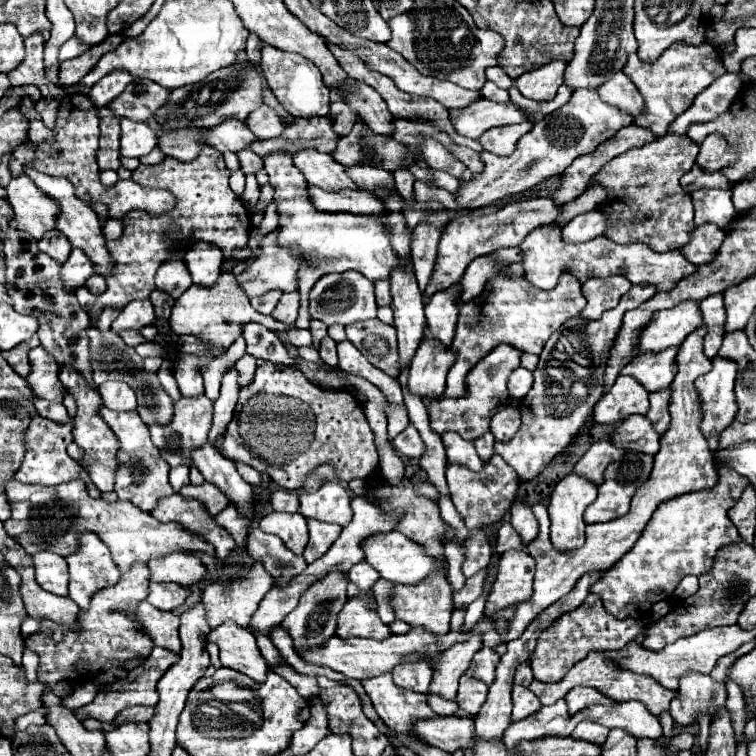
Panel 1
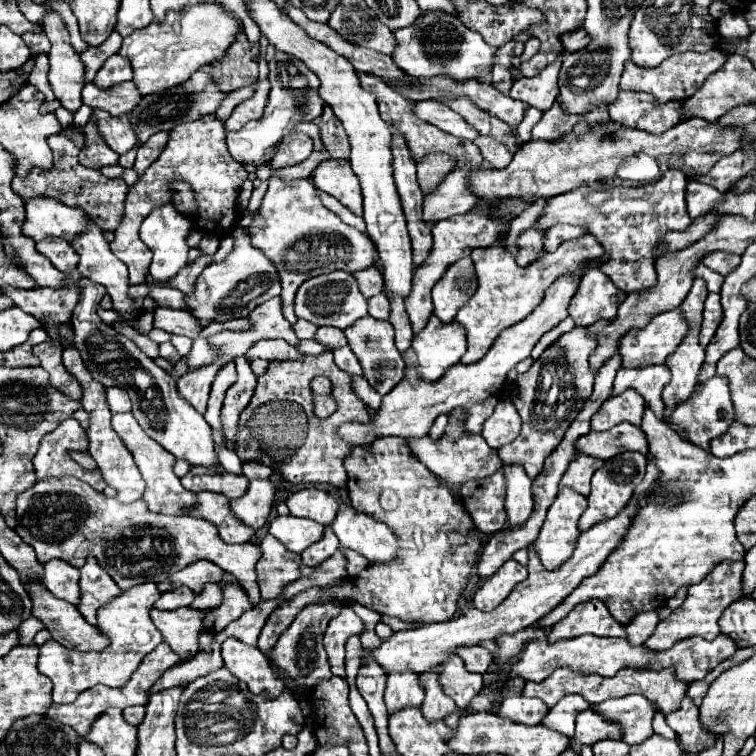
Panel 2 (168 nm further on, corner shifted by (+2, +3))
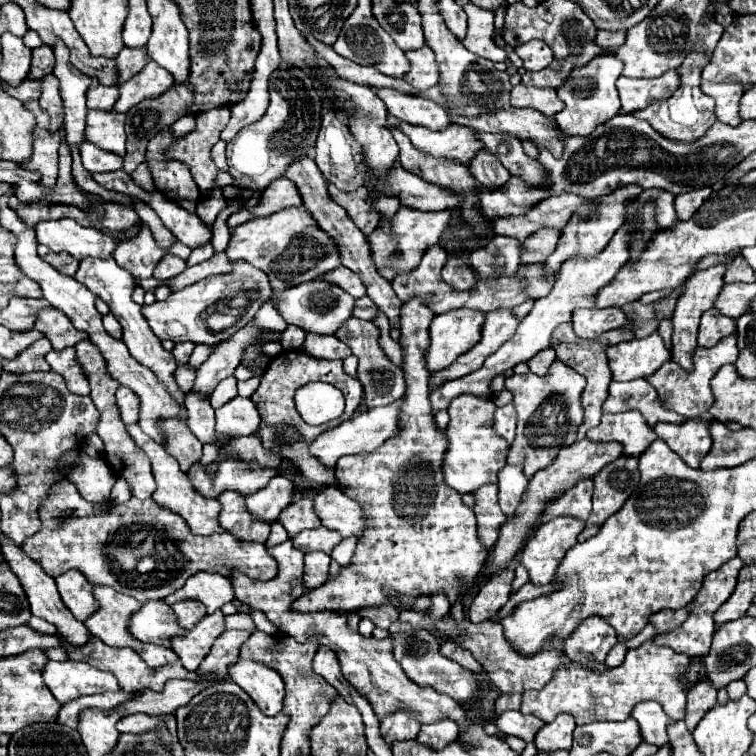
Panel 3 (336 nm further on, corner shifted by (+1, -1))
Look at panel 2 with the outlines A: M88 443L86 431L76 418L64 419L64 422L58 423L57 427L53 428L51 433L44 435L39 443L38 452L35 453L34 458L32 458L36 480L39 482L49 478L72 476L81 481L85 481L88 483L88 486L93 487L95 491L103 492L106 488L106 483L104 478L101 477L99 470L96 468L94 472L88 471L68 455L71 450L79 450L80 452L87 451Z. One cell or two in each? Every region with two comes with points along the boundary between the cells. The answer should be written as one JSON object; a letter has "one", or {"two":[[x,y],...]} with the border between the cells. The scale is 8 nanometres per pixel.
{"A":"one"}

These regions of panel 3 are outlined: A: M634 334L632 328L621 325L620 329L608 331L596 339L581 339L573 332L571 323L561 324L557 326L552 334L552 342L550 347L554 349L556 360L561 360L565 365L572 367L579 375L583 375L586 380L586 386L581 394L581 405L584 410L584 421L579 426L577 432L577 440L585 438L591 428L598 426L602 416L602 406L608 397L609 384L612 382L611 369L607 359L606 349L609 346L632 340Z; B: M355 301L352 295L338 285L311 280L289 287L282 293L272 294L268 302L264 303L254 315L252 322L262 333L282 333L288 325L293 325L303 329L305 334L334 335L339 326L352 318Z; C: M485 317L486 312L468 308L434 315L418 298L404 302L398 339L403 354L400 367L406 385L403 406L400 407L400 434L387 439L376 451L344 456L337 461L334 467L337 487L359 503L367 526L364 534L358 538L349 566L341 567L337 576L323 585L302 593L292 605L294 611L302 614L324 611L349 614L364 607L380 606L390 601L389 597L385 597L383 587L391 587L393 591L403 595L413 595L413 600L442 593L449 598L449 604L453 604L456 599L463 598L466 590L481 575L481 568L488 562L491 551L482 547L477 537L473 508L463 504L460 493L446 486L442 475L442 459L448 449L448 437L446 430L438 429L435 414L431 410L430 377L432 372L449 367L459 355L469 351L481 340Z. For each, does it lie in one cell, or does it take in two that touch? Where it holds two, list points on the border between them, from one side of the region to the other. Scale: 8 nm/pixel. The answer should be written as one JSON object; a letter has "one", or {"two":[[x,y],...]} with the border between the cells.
{"A":"one","B":{"two":[[267,302],[272,305],[288,324]]},"C":{"two":[[436,315],[430,321],[428,331],[429,345],[424,356],[425,366],[431,372]]}}

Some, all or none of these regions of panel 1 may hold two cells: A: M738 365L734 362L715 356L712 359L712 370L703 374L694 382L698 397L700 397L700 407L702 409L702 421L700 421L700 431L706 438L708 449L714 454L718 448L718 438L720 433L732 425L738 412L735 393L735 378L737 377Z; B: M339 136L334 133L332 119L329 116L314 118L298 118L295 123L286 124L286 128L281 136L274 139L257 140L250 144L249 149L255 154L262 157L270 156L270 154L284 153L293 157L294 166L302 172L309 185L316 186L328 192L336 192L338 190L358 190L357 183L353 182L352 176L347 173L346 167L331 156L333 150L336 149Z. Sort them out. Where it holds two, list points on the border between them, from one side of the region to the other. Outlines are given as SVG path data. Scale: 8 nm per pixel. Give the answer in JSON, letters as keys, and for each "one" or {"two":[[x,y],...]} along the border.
{"A":"one","B":{"two":[[330,153],[307,148],[298,150],[293,156]]}}

